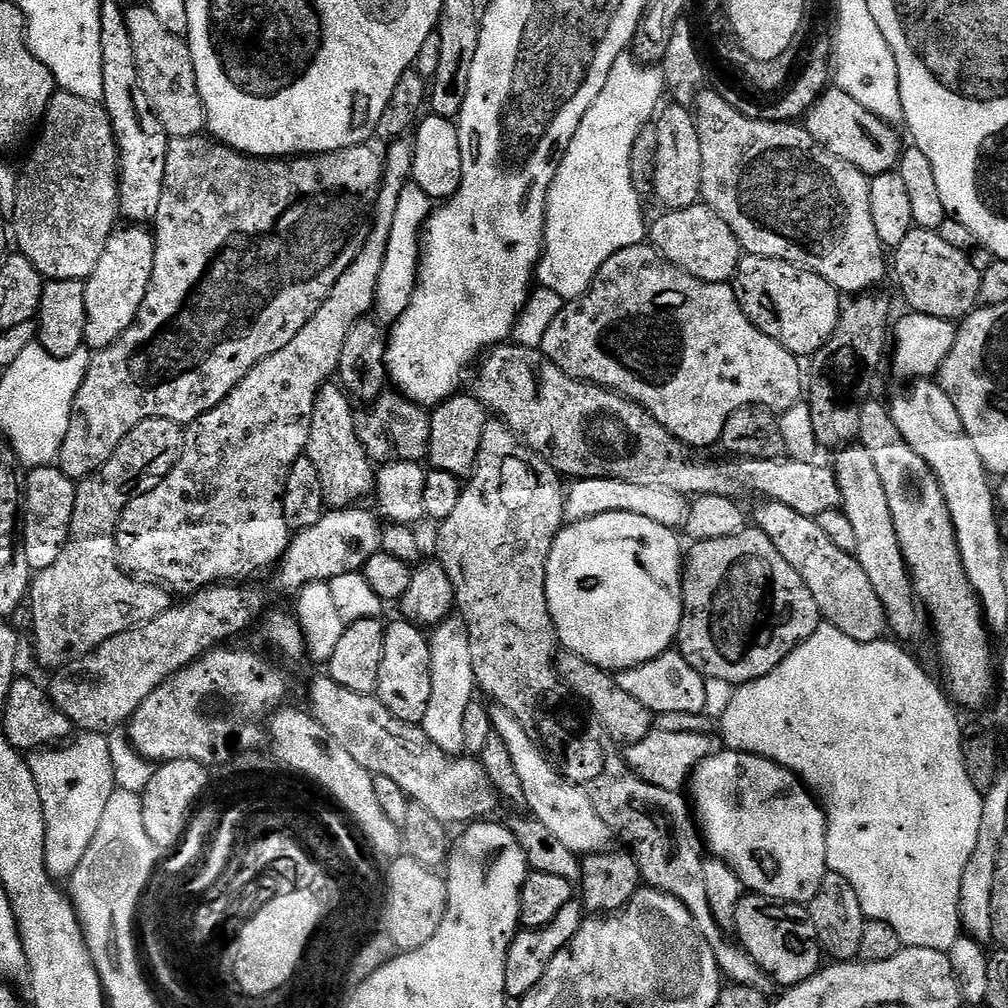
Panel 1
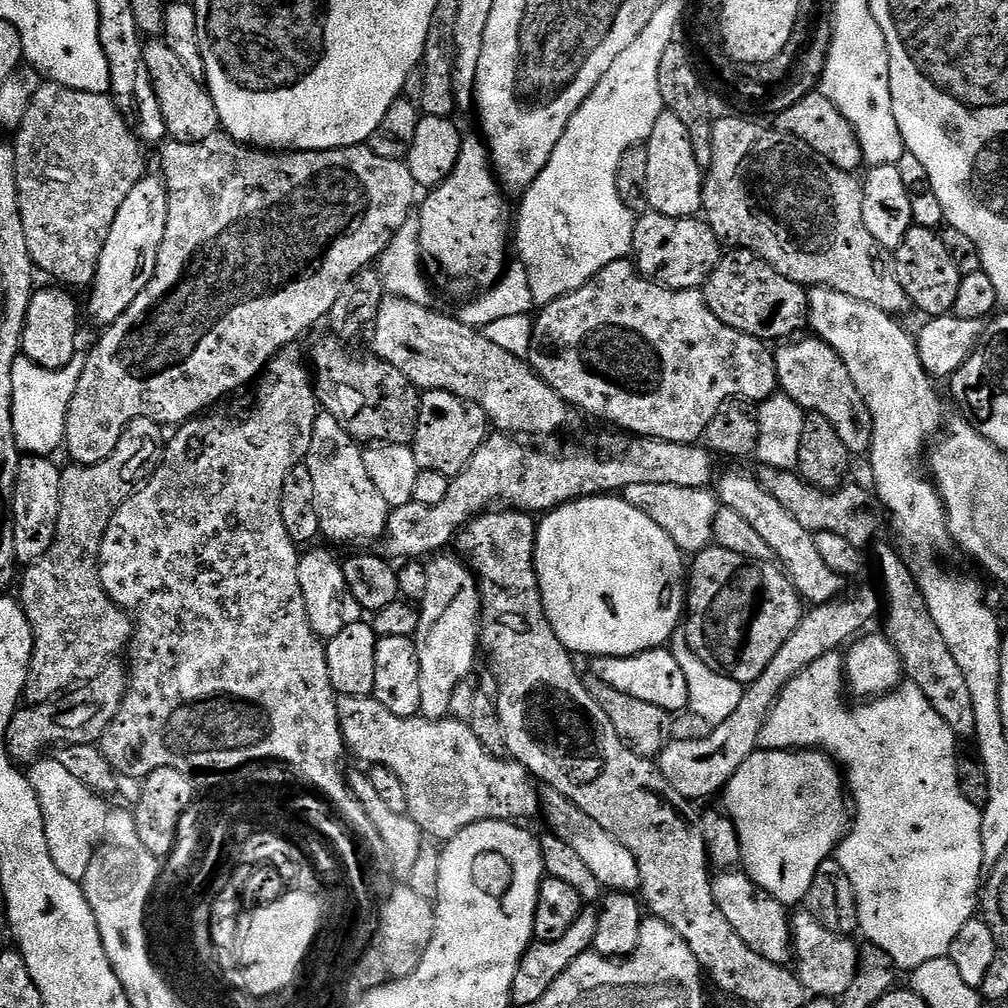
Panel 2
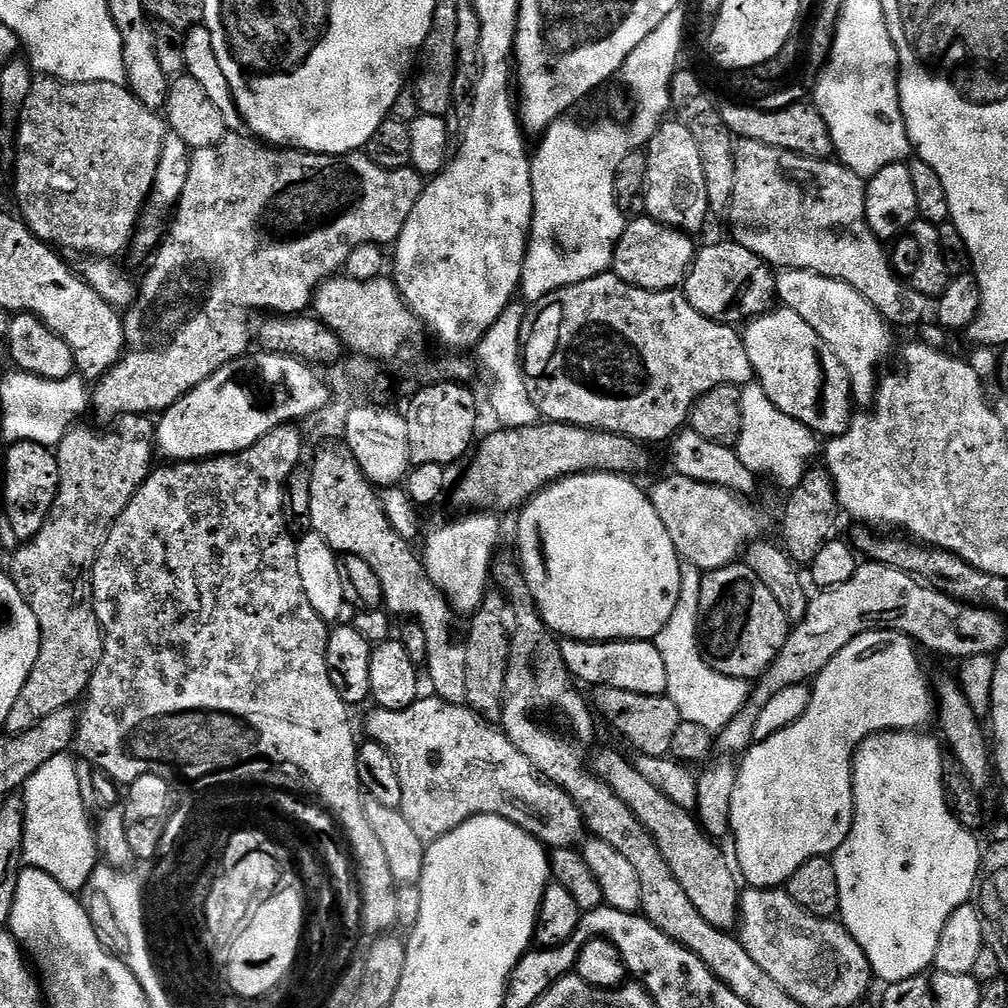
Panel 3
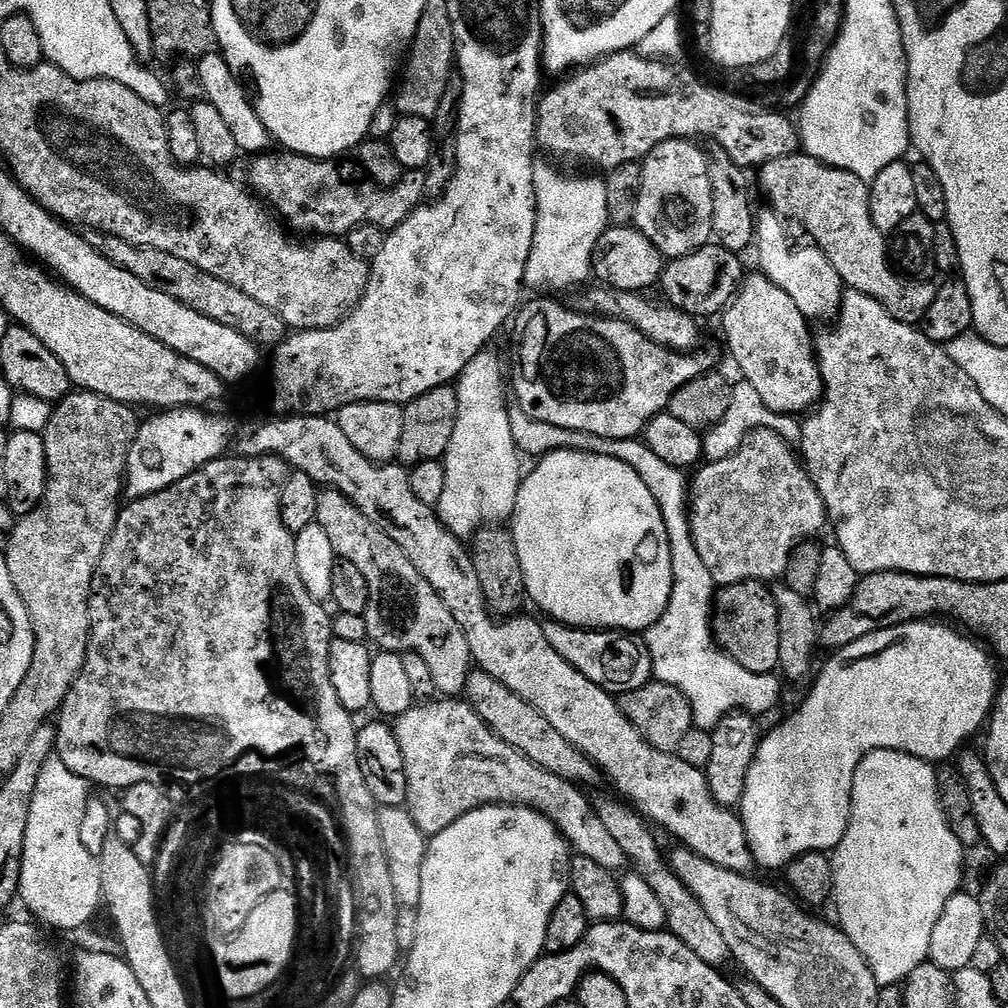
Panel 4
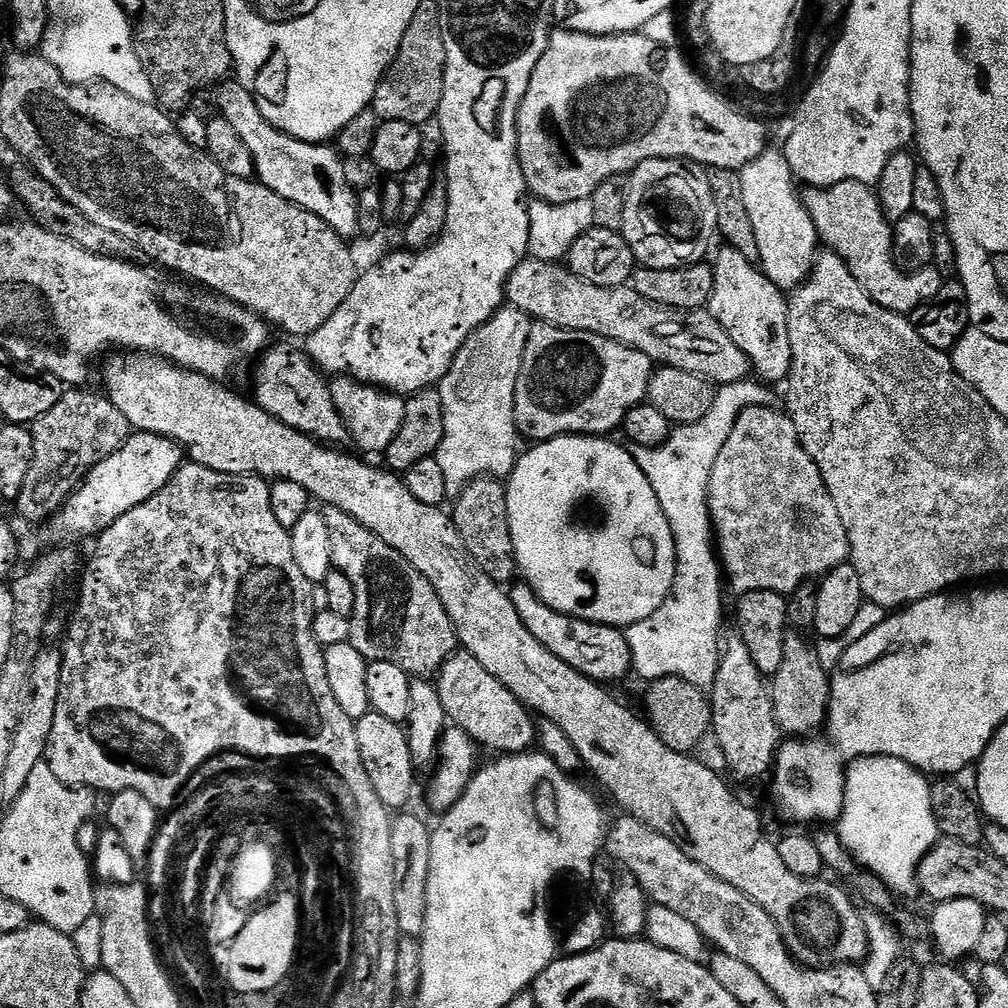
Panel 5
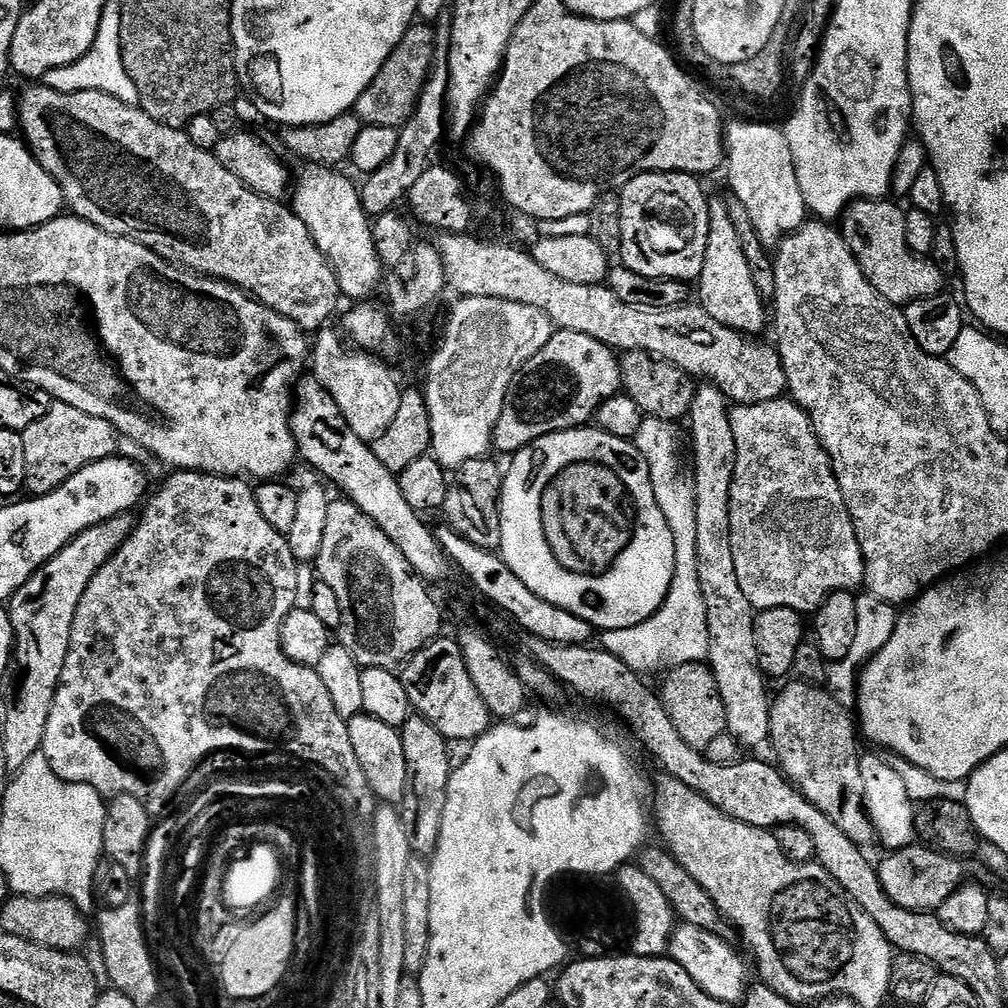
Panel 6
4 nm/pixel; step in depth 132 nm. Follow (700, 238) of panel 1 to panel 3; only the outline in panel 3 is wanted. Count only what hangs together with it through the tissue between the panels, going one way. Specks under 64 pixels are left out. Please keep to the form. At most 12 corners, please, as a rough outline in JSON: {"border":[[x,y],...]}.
{"border":[[632,218],[612,255],[622,282],[679,289],[698,244],[678,228]]}

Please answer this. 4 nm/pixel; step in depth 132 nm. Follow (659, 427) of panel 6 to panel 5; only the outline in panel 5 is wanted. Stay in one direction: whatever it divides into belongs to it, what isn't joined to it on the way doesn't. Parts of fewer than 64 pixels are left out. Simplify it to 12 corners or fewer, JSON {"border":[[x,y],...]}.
{"border":[[752,378],[660,448],[631,445],[674,534],[662,606],[626,628],[635,675],[711,689],[726,588],[710,474],[743,412]]}

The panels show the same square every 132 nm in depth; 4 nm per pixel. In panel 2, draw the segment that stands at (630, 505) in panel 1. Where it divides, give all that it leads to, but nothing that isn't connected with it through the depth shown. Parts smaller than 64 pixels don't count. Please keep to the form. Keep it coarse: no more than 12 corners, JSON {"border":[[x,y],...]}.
{"border":[[626,486],[681,552],[713,543],[708,488]]}

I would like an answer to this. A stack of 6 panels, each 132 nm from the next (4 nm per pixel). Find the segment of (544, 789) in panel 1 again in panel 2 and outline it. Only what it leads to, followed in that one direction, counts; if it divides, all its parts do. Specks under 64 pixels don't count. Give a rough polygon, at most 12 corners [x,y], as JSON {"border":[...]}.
{"border":[[548,790],[542,816],[598,878],[635,893],[638,862],[590,814]]}

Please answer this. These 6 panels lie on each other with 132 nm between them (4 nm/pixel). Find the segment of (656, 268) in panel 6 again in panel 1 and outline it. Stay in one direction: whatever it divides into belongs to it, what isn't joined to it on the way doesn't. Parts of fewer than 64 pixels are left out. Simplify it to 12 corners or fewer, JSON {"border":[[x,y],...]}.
{"border":[[675,102],[654,120],[652,192],[665,209],[700,199],[696,117]]}

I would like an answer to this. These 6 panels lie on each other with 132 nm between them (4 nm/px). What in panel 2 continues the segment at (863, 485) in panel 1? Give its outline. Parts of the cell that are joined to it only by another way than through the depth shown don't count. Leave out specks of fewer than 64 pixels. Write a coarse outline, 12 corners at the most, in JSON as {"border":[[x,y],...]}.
{"border":[[888,544],[877,550],[882,635],[903,675],[975,737],[966,677]]}

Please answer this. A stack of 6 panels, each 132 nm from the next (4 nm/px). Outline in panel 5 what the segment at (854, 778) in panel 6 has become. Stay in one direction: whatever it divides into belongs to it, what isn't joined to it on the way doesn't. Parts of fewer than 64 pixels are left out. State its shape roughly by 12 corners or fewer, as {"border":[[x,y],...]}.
{"border":[[789,634],[771,677],[788,738],[825,727],[830,674],[803,635]]}

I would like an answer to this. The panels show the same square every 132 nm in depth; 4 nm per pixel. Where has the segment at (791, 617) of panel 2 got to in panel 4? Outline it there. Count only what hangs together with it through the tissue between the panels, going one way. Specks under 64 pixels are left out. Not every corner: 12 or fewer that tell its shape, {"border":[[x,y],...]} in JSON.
{"border":[[759,580],[725,584],[712,638],[738,666],[775,673],[778,606]]}

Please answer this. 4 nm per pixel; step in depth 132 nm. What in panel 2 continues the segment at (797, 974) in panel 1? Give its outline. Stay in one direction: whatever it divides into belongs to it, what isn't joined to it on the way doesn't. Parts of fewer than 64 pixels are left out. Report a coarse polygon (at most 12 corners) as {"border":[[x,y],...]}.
{"border":[[743,870],[712,893],[734,934],[766,962],[792,955],[790,912]]}

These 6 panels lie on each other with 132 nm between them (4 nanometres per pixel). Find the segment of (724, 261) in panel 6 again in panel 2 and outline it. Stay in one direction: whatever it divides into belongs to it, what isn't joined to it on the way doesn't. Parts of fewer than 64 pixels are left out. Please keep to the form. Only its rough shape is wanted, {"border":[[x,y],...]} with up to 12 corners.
{"border":[[819,338],[775,349],[779,391],[828,422],[852,454],[872,419],[850,370]]}

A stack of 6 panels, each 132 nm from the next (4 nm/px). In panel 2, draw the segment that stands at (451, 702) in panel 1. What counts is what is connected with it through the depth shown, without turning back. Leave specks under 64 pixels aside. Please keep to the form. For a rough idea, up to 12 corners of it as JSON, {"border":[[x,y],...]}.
{"border":[[459,555],[427,561],[414,635],[420,715],[473,674],[480,590]]}

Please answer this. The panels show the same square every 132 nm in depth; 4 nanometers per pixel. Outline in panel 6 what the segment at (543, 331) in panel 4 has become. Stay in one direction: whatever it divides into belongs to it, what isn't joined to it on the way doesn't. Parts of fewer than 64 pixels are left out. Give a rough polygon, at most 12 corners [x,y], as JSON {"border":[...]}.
{"border":[[553,331],[522,366],[495,451],[585,427],[621,391],[617,353]]}

